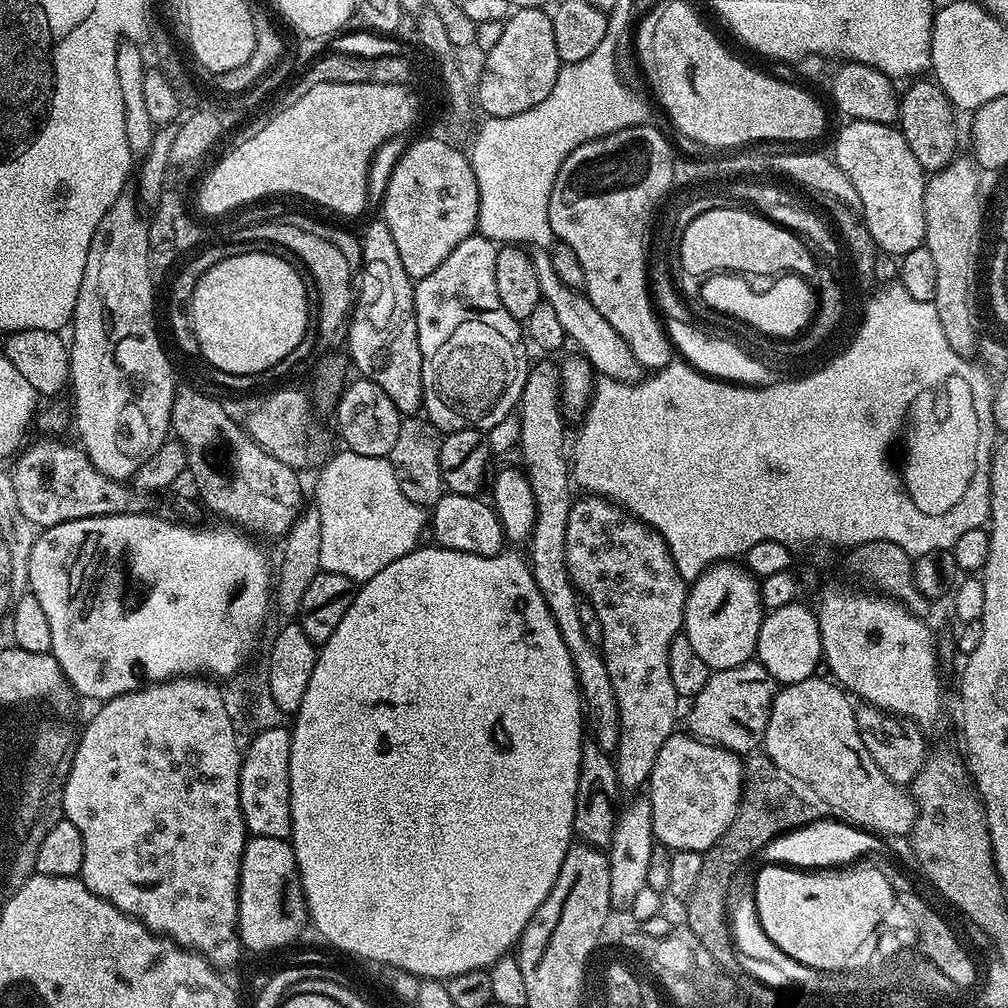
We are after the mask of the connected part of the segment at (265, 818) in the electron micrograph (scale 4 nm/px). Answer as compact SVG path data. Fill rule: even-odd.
M287 727L261 728L242 752L240 762L240 781L238 794L240 795L240 809L244 819L244 827L252 836L266 838L282 838L288 840L292 834L292 815L290 814L290 746L292 734Z

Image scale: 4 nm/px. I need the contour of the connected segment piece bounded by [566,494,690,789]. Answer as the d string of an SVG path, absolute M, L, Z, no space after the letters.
M581 495L573 499L570 518L566 518L566 566L577 593L590 606L602 624L599 647L604 654L606 671L618 698L620 737L614 753L616 778L621 789L640 788L647 785L658 758L658 750L677 731L676 703L678 697L674 682L670 682L670 642L681 635L684 627L684 607L688 597L689 581L678 574L674 558L662 538L649 524L642 521L621 505L602 496Z

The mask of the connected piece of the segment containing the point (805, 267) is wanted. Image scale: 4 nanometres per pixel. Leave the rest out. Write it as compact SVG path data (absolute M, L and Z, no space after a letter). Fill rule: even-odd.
M743 207L712 209L709 212L698 214L681 236L680 260L685 273L700 272L712 274L717 272L731 272L733 274L749 274L757 272L760 276L775 278L781 274L791 274L812 278L817 275L818 263L812 257L813 249L799 235L780 224L776 224L765 215L757 214Z

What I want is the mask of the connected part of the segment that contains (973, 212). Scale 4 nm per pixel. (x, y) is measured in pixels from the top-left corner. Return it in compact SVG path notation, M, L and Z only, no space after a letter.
M957 158L948 163L940 172L931 173L927 177L924 185L924 242L923 247L930 250L931 256L934 258L934 274L938 278L934 281L934 303L938 310L938 318L942 322L942 331L946 333L946 340L950 342L950 346L954 346L956 352L965 354L971 353L977 347L978 334L976 334L976 278L981 275L979 270L979 260L981 258L979 252L979 234L982 231L982 220L980 224L980 190L982 190L982 180L974 180L974 174L964 174L964 172L977 172L978 170L966 170L966 158Z

